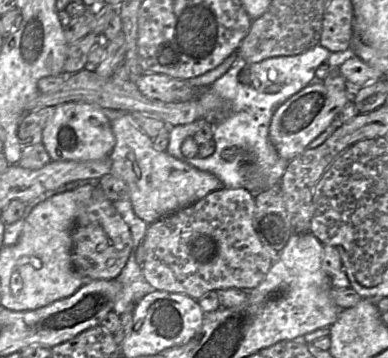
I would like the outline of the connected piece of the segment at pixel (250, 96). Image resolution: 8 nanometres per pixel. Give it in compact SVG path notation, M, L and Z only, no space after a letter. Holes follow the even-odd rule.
M318 44L302 54L271 57L255 63L248 63L244 59L238 57L231 68L212 84L212 88L216 94L231 104L231 114L214 126L214 134L212 137L212 140L215 142L214 153L206 158L200 158L198 156L185 158L181 152L181 146L186 138L189 136L193 137L193 135L206 123L203 119L198 119L183 125L168 125L169 143L166 152L192 167L214 174L222 182L223 187L227 189L247 189L249 187L258 187L262 189L278 184L288 167L289 161L278 155L269 139L269 126L273 114L287 99L301 91L310 83L316 81L315 71L322 63L327 62L330 69L333 67L340 67L340 65L353 56L356 55L350 48L342 52L333 53ZM250 173L260 176L260 180L258 182L250 182Z

